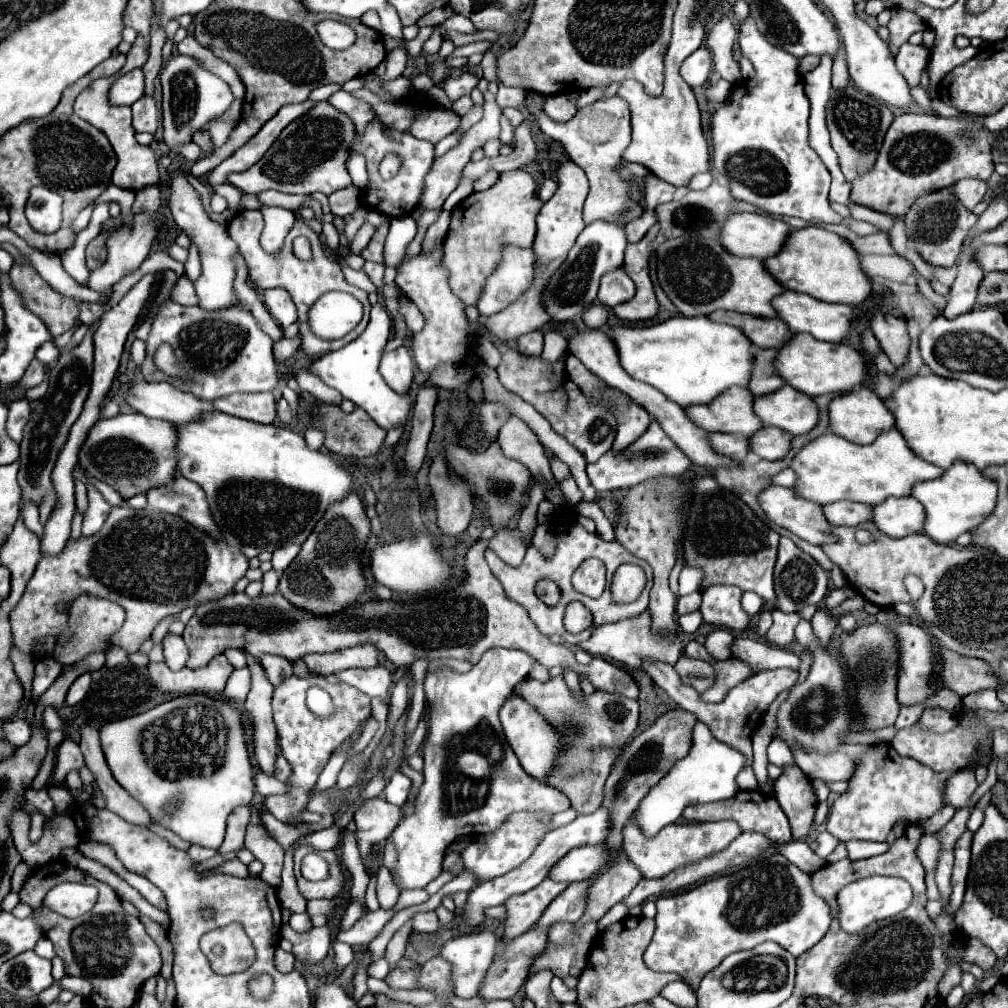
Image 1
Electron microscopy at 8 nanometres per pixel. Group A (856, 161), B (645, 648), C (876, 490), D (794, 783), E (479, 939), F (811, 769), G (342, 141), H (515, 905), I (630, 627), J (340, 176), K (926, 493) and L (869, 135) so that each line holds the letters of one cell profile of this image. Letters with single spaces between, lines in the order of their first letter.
A L
B I
C
D
E
F
G J
H
K

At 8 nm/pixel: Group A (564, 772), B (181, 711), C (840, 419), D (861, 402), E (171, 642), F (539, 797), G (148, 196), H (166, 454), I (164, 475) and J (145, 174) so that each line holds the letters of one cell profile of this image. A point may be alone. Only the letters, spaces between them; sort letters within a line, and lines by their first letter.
A
B
C D
E
F
G
H I
J

